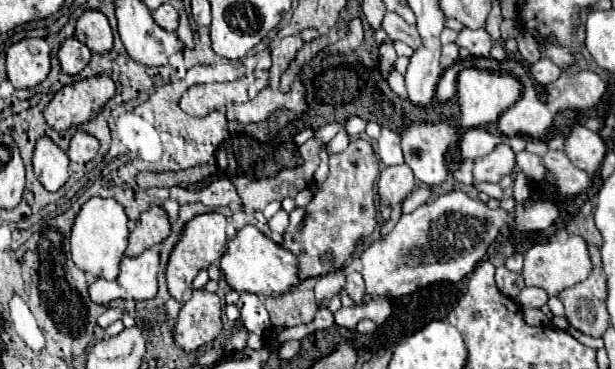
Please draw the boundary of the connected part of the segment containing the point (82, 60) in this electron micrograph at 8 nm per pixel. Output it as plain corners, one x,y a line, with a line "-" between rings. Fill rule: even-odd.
76,37
66,39
58,51
58,59
66,75
78,75
88,65
90,57
92,57
90,49
84,43
80,43

